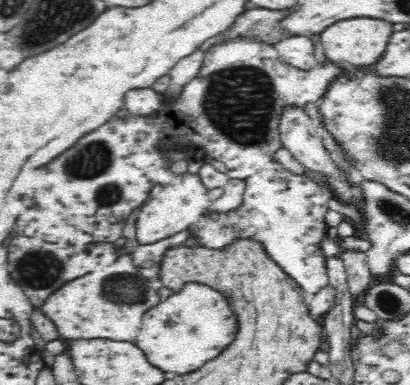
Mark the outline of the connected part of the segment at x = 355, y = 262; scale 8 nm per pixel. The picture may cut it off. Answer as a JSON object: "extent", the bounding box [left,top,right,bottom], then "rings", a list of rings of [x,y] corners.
{"extent":[341,251,374,305],"rings":[[[349,251],[349,253],[343,253],[341,259],[348,275],[348,294],[353,298],[356,305],[360,305],[365,297],[365,293],[369,291],[369,287],[373,286],[372,282],[374,281],[367,267],[364,253]]]}

